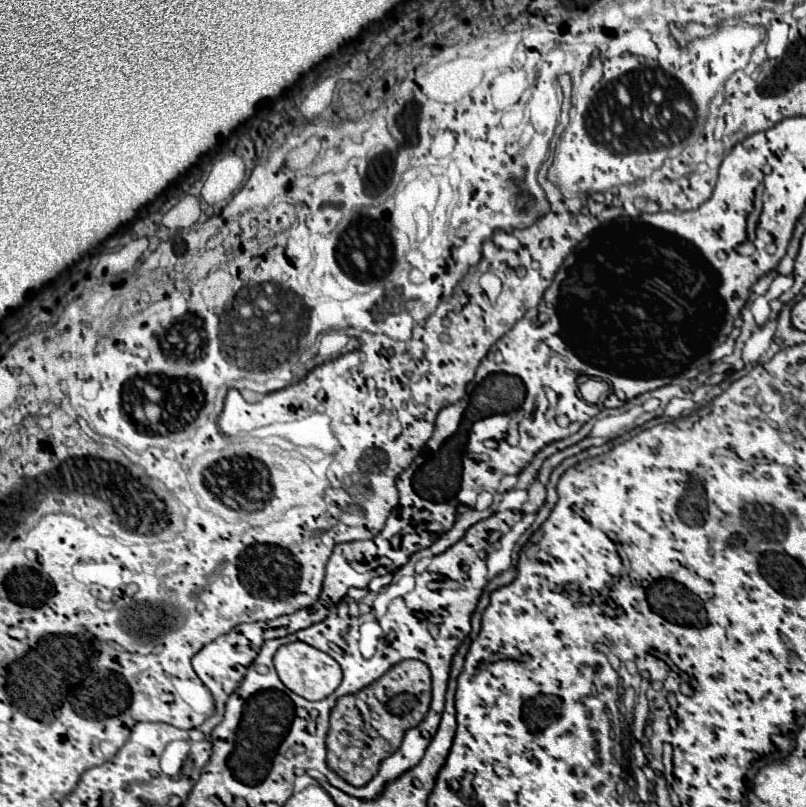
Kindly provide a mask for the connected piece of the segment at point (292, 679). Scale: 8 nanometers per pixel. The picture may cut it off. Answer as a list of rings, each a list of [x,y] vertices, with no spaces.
[[[301,641],[287,643],[275,653],[275,669],[287,689],[291,689],[293,693],[297,693],[309,701],[319,701],[319,699],[329,697],[341,683],[339,663],[333,657],[329,657],[327,653],[315,649],[307,643],[301,643]]]

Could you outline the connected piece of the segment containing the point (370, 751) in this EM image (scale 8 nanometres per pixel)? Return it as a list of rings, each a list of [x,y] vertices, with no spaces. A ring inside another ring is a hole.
[[[405,659],[393,665],[381,679],[363,687],[361,693],[339,697],[331,711],[331,729],[327,735],[327,765],[347,783],[361,787],[377,773],[379,763],[395,753],[407,729],[417,727],[431,703],[431,673],[423,661]],[[359,699],[367,705],[369,717],[363,719]]]

